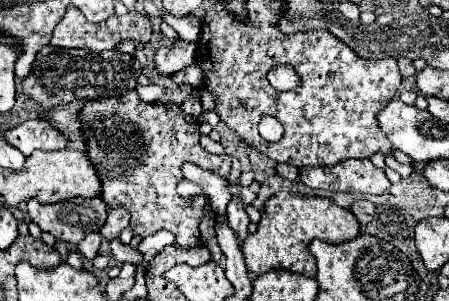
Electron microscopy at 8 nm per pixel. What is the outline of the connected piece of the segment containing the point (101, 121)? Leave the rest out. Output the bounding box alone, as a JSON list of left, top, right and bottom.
[81,92,231,246]

